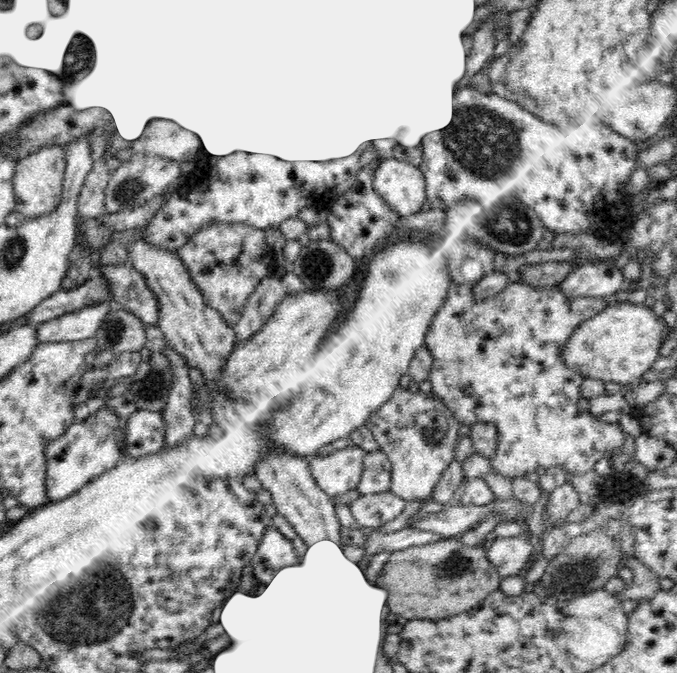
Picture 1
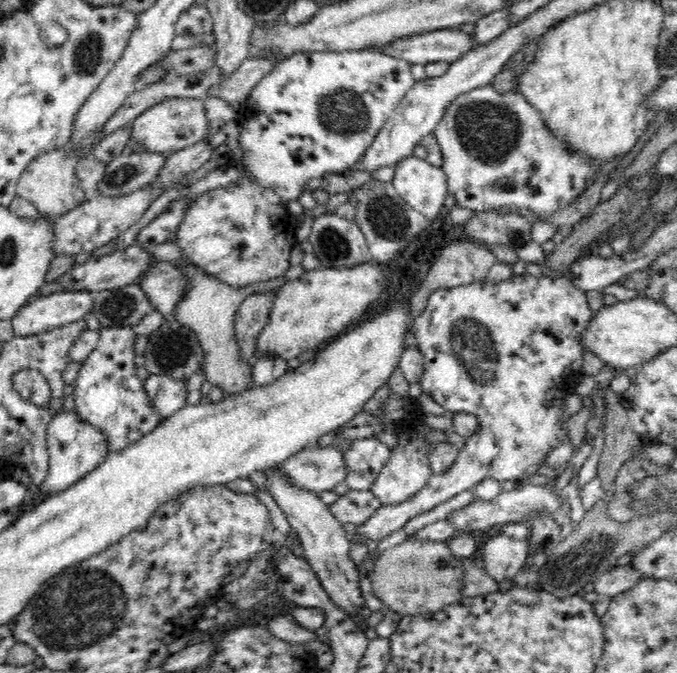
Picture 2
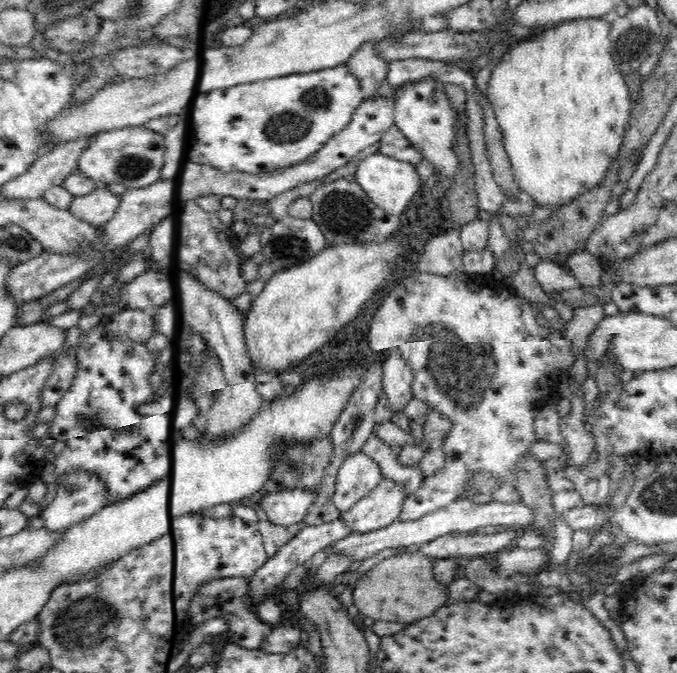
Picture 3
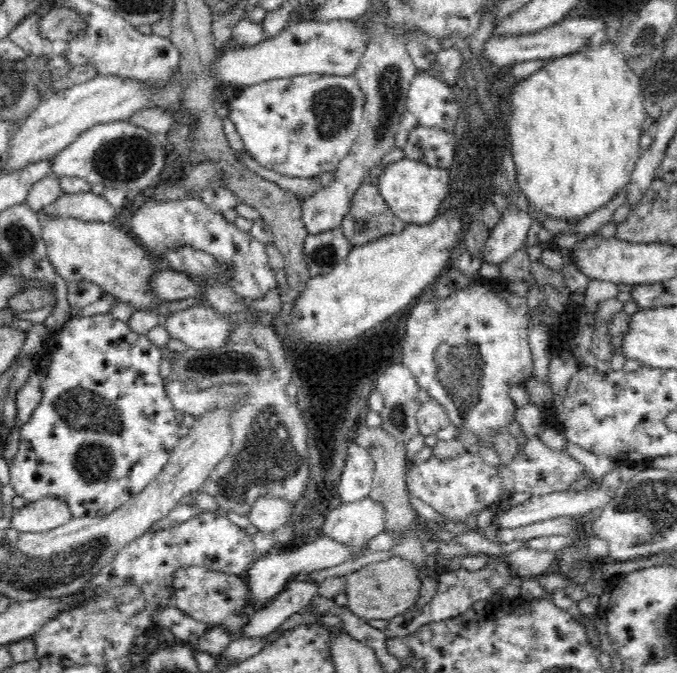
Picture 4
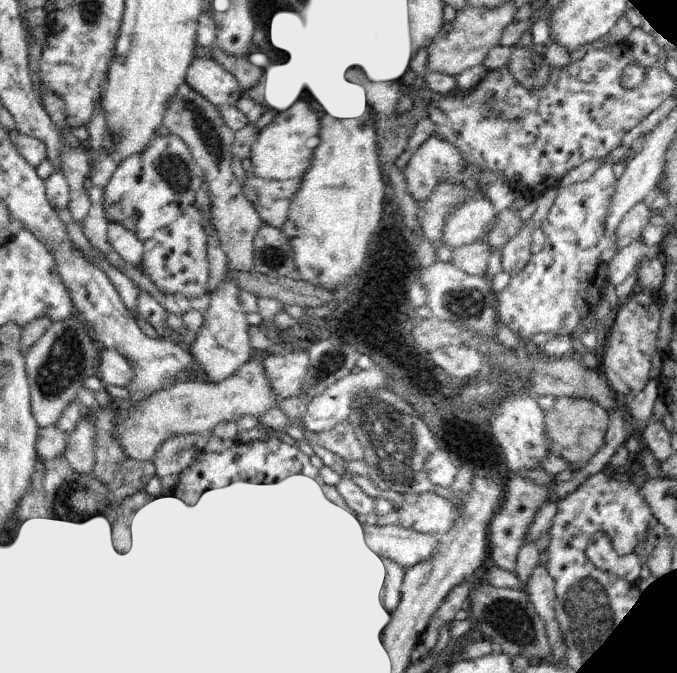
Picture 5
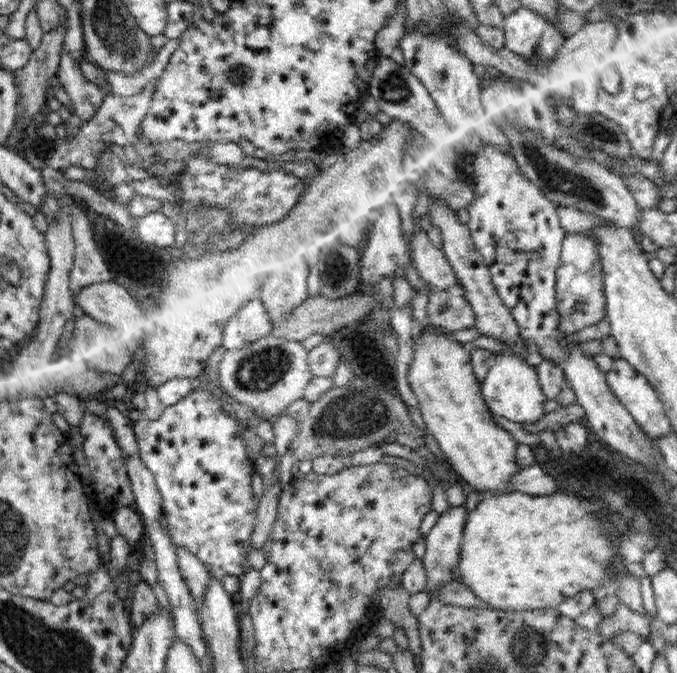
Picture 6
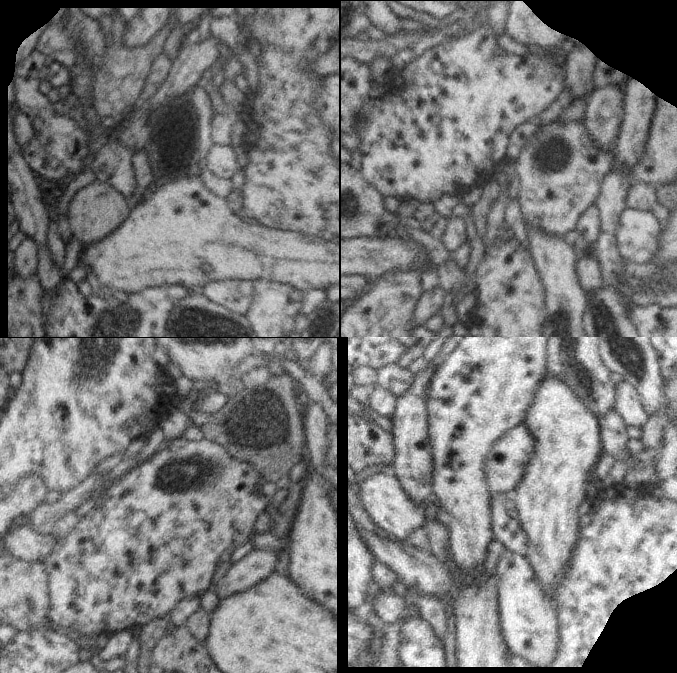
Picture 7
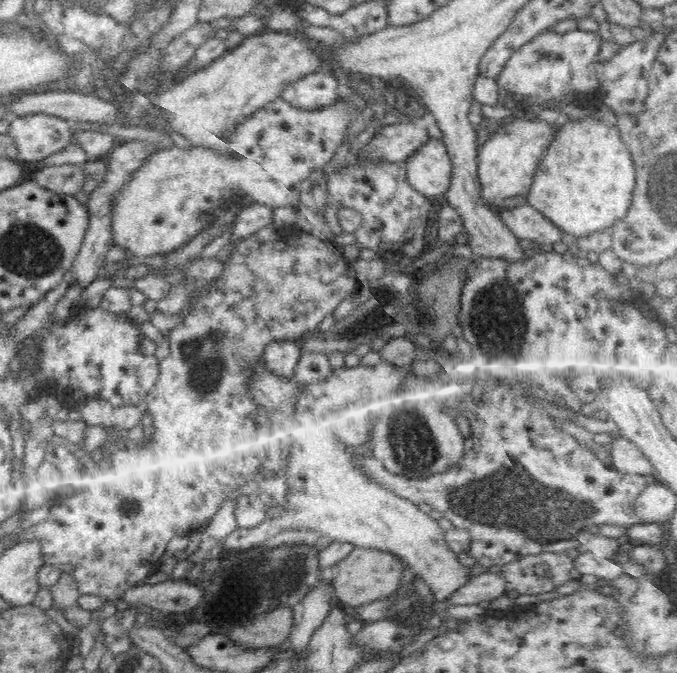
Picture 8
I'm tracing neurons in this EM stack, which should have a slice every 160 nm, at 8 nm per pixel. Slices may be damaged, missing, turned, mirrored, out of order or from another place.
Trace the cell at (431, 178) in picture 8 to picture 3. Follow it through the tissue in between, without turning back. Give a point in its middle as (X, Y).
(391, 182)

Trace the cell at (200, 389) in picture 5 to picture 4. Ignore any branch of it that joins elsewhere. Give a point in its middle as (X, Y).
(95, 252)

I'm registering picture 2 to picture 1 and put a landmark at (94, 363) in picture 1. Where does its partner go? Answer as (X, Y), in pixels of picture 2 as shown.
(99, 343)

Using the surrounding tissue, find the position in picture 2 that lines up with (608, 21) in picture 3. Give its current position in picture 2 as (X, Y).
(653, 13)

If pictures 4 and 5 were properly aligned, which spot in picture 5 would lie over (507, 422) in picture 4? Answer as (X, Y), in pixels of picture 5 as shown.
(528, 212)

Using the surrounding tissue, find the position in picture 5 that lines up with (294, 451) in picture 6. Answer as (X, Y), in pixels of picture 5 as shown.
(498, 225)

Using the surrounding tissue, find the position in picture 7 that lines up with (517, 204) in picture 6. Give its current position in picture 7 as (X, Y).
(512, 354)

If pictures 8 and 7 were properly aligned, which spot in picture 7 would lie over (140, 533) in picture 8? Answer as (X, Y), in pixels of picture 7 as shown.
(278, 61)

